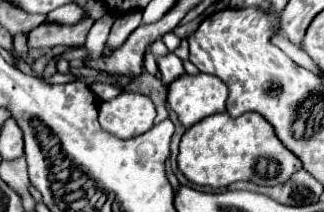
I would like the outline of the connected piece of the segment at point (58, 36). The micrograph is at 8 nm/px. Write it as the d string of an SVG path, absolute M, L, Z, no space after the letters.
M83 17L75 25L61 25L61 23L41 23L29 33L29 47L55 47L55 45L83 45L85 37L93 25L93 19Z

